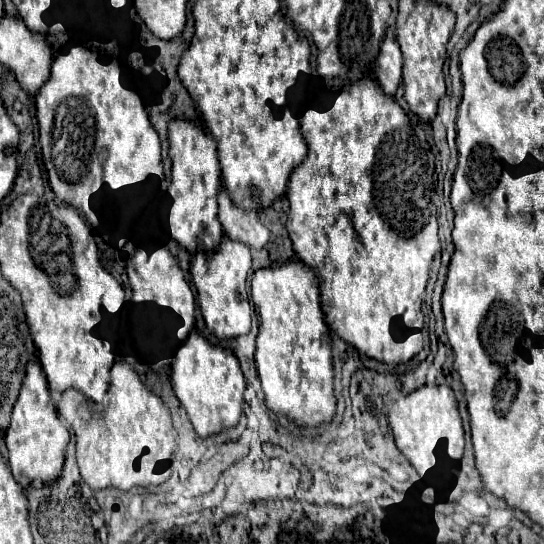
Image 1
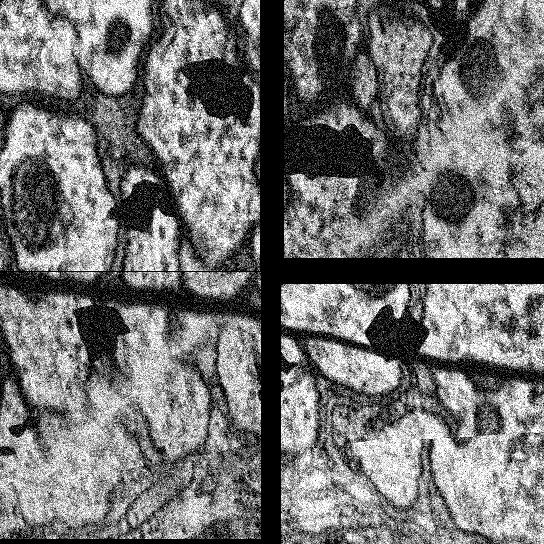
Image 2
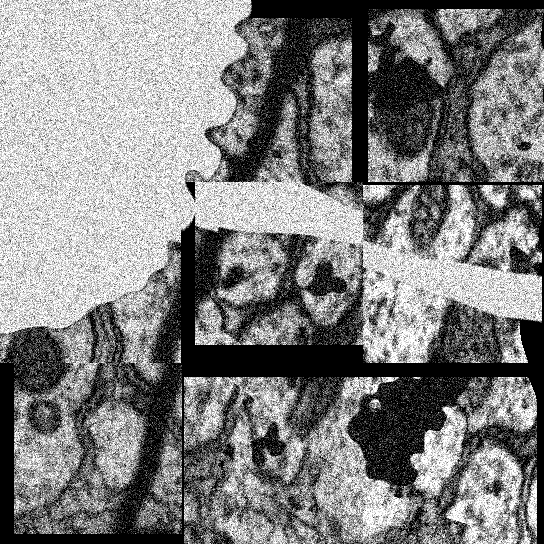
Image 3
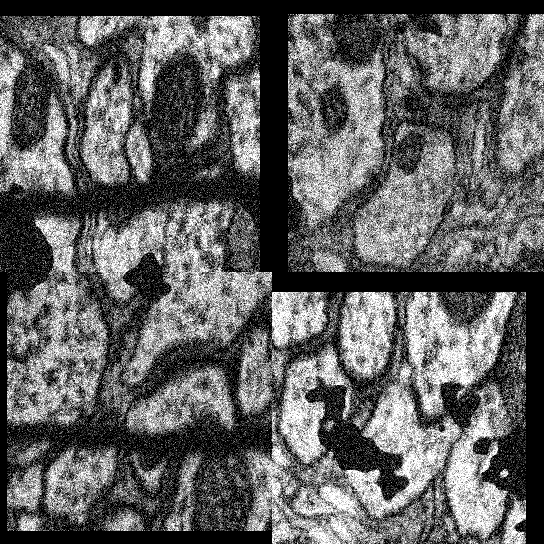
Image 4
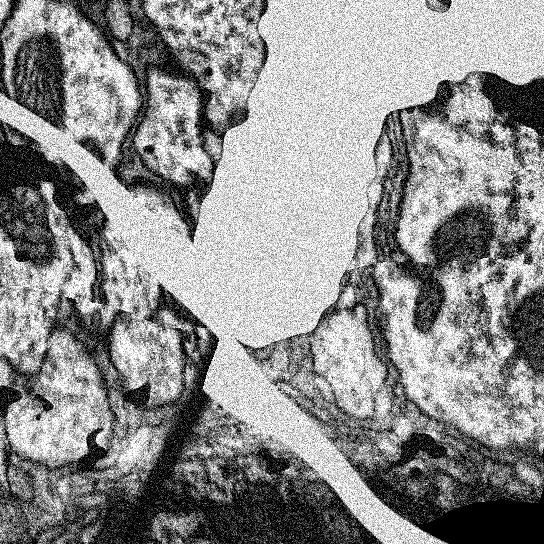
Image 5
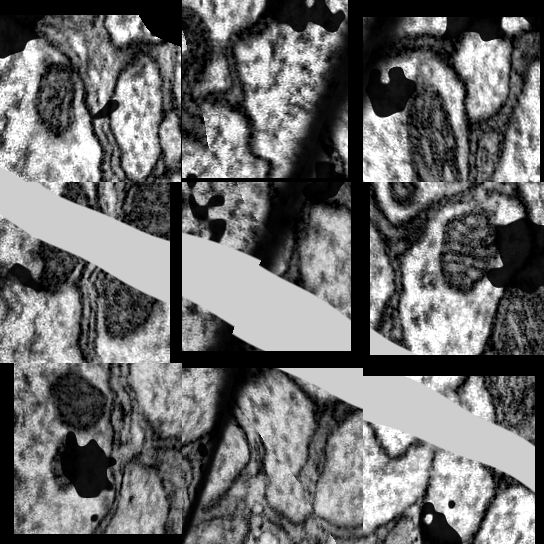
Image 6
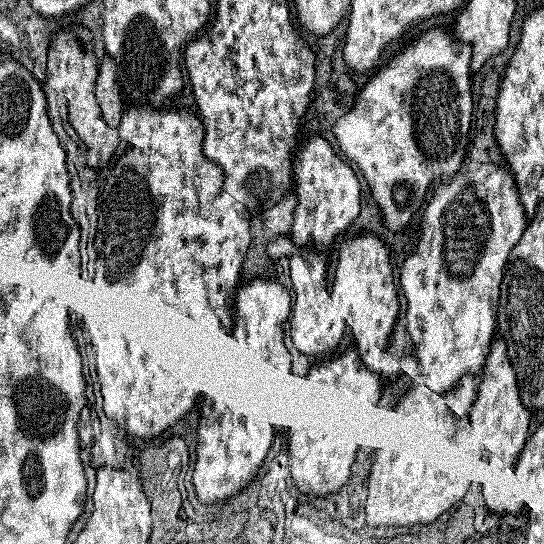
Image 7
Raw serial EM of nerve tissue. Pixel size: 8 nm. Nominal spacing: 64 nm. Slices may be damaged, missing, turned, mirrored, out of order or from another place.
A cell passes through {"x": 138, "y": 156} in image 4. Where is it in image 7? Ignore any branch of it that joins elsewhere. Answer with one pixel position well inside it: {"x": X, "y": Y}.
{"x": 110, "y": 98}

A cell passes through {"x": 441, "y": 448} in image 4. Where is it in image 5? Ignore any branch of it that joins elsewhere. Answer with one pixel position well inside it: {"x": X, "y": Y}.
{"x": 61, "y": 416}

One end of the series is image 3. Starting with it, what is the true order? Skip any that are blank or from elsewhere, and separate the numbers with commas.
3, 2, 1, 5, 7, 6, 4

